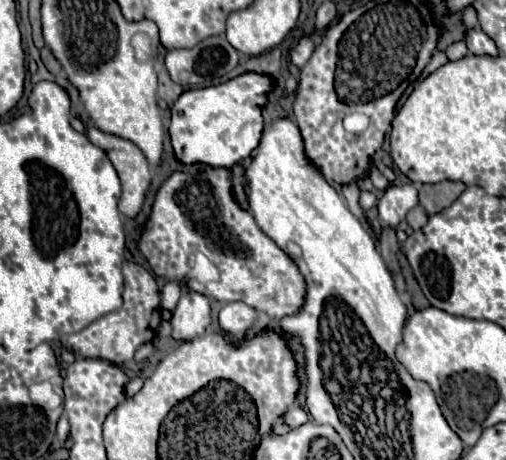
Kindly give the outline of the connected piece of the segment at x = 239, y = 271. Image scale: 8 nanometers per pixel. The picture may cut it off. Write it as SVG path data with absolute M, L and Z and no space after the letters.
M192 164L192 166L182 166L182 172L174 172L160 186L156 194L150 220L146 222L142 238L140 238L140 250L148 258L154 274L170 278L170 280L174 280L176 274L180 278L180 272L192 270L198 252L206 254L220 268L220 280L206 282L206 284L192 282L192 288L200 294L216 298L218 302L234 302L234 300L246 302L248 306L264 312L270 320L280 322L284 316L298 314L298 310L304 306L306 278L302 278L302 272L298 270L298 266L294 266L294 260L258 228L252 214L244 212L234 202L230 170L226 168L210 168L206 164Z

